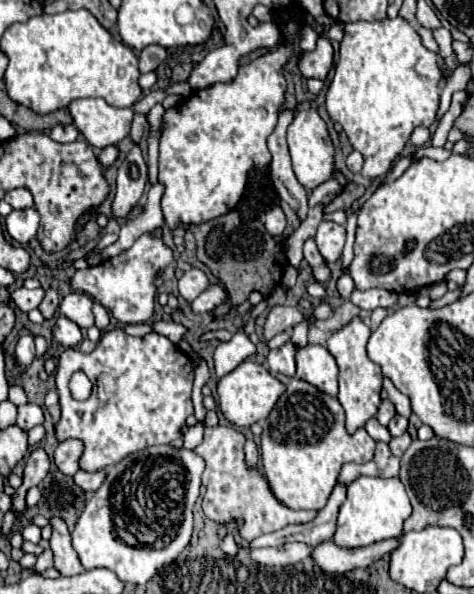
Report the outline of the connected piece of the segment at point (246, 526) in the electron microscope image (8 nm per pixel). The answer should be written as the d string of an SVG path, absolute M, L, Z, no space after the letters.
M205 427L205 439L195 449L197 455L205 459L205 471L201 475L201 483L205 487L205 495L201 501L203 513L215 523L231 523L243 521L239 527L239 537L251 541L263 533L279 531L287 525L309 523L317 517L317 511L295 511L285 507L275 499L265 475L259 467L249 467L245 463L245 435L233 427Z

